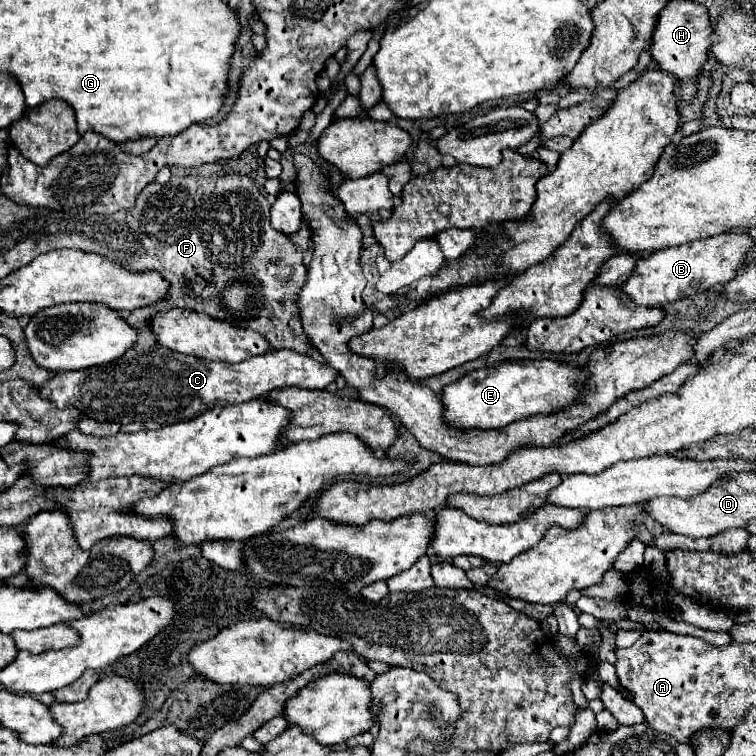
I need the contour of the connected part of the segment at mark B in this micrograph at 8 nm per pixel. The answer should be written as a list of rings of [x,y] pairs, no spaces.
[[[723,232],[705,240],[687,242],[675,248],[663,248],[659,252],[641,258],[633,270],[633,276],[621,286],[623,292],[639,306],[667,306],[685,296],[701,294],[735,276],[735,270],[743,264],[743,254],[755,246],[755,238],[749,232]]]

